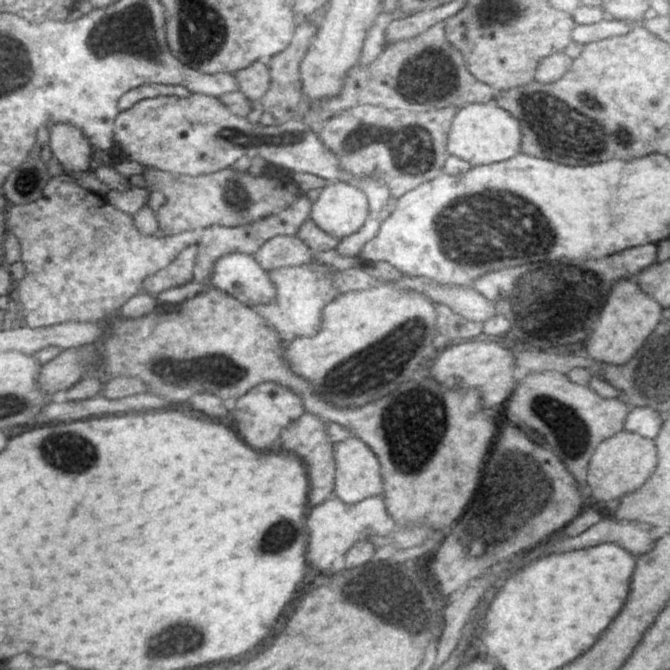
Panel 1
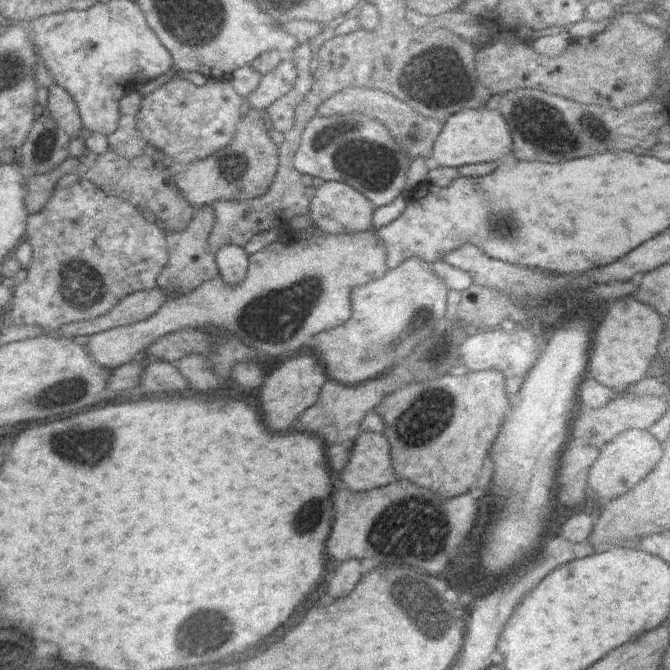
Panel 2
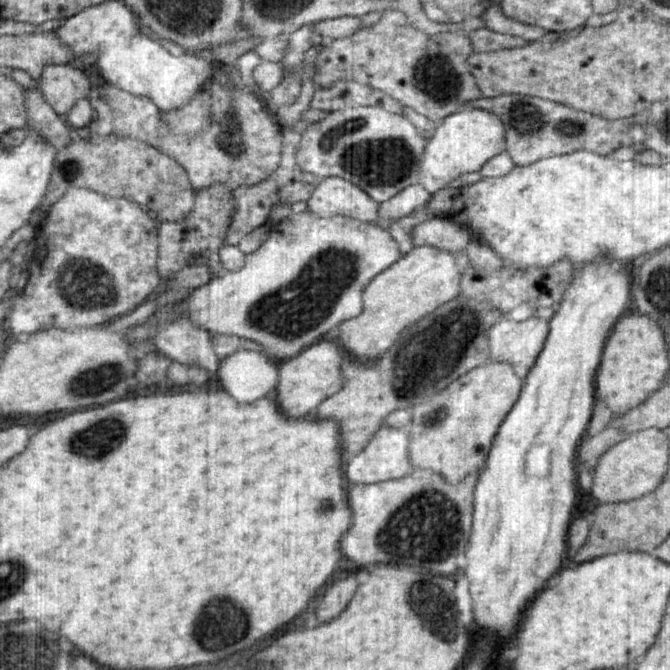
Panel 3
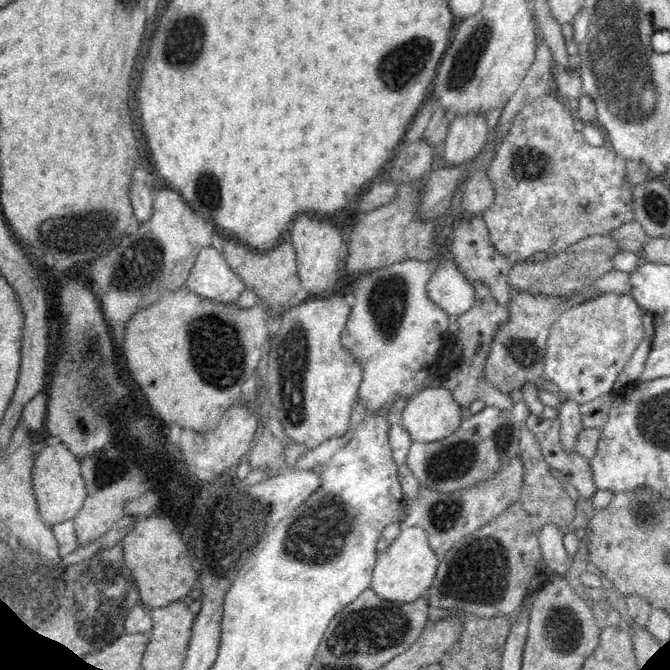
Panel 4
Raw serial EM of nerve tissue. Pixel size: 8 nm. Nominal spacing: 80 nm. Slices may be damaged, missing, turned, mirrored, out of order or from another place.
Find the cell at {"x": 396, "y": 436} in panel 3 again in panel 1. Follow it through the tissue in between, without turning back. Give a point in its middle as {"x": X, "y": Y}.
{"x": 358, "y": 473}

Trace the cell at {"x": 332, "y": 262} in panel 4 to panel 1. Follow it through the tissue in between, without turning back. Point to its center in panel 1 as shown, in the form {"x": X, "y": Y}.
{"x": 262, "y": 414}

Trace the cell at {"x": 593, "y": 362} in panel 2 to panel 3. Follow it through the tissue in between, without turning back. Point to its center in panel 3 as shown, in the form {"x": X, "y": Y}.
{"x": 635, "y": 362}

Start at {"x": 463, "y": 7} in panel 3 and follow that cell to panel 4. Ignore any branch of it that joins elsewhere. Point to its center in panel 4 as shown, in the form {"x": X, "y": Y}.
{"x": 563, "y": 632}

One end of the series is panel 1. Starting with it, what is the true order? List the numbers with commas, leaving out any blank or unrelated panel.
1, 4, 2, 3

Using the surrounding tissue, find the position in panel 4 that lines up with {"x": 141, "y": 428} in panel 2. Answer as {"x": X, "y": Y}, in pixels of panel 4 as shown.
{"x": 381, "y": 125}

